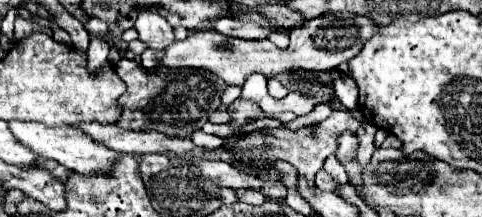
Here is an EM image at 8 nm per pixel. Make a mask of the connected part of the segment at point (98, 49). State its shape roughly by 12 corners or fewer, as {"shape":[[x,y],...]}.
{"shape":[[90,38],[88,68],[94,72],[108,62],[108,42]]}

